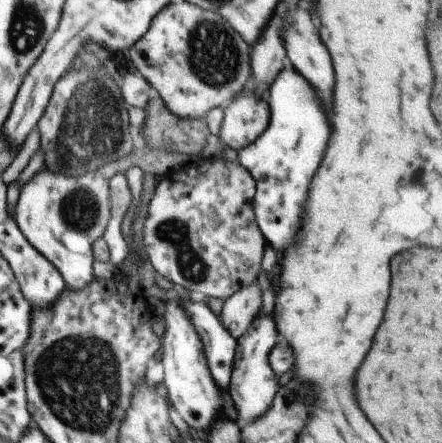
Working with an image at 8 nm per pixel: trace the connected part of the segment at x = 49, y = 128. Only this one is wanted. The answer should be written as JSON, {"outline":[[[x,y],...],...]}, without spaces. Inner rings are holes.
{"outline":[[[103,65],[95,69],[71,68],[55,84],[36,125],[40,131],[40,149],[45,151],[44,169],[81,175],[123,158],[118,150],[123,141],[121,111],[124,105],[121,88]]]}

